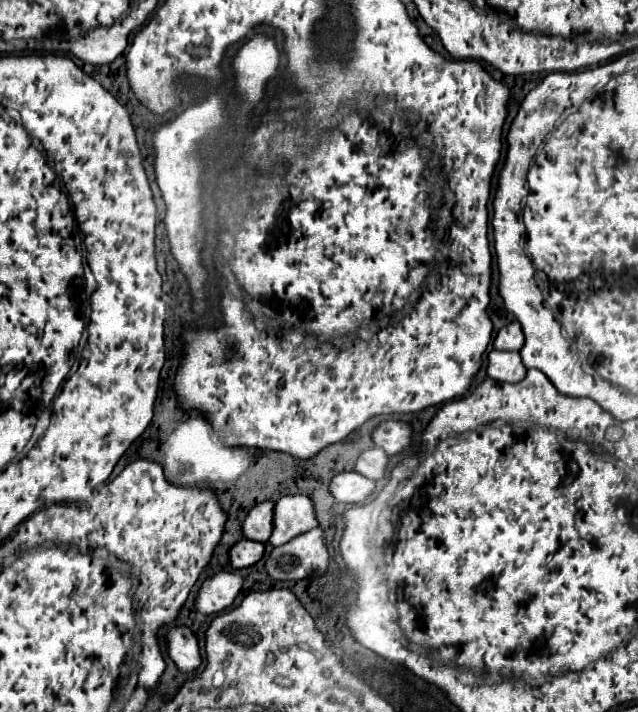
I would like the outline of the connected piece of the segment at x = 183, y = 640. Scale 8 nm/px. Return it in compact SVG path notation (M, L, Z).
M178 625L178 627L168 629L166 647L168 647L170 659L176 663L176 667L180 671L188 673L188 671L198 669L198 665L200 665L200 647L198 647L198 641L196 641L194 633L190 631L190 627Z

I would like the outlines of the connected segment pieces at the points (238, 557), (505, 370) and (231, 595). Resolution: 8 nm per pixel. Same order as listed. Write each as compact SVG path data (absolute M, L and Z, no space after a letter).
M240 539L236 545L230 547L228 559L230 559L230 565L234 569L242 569L242 567L250 567L256 561L260 561L262 553L264 553L264 543Z
M492 349L488 353L488 377L504 383L518 383L526 375L526 367L518 353Z
M220 571L210 575L196 593L194 607L204 615L220 613L232 605L236 595L242 589L242 577L236 573Z

